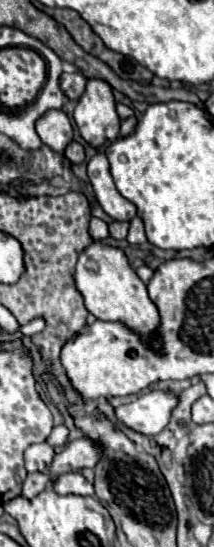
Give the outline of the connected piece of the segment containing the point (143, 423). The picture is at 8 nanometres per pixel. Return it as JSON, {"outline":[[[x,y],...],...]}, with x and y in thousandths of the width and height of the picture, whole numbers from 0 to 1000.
{"outline":[[[710,713],[664,720],[645,731],[607,739],[551,742],[542,761],[598,782],[682,797],[720,797],[785,779],[813,742],[832,742],[822,720],[766,713]]]}

